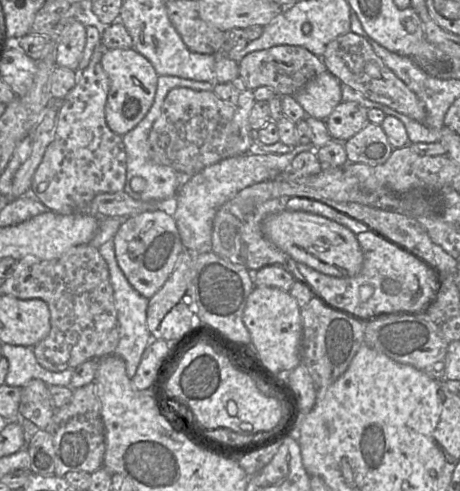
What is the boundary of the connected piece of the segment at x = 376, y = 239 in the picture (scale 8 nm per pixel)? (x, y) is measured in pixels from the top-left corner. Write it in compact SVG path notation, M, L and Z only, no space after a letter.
M372 230L357 234L364 260L360 273L354 277L323 274L303 263L297 263L306 284L331 304L359 316L372 316L386 311L423 313L423 306L432 302L439 287L432 270L413 254L402 250Z

